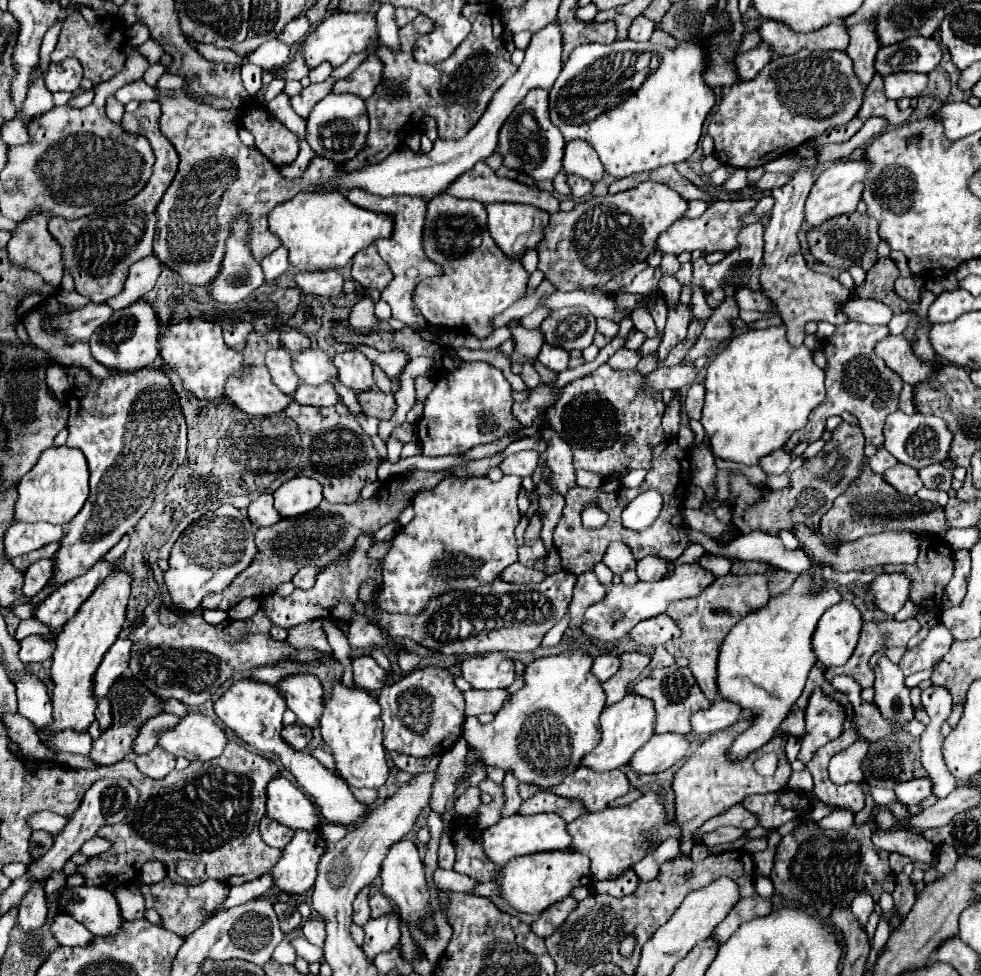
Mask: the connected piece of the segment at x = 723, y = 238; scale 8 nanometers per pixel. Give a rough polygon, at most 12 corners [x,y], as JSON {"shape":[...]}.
{"shape":[[755,200],[711,202],[701,218],[677,220],[661,252],[731,252]]}

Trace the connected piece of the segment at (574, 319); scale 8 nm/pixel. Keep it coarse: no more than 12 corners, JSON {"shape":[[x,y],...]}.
{"shape":[[577,308],[549,312],[545,342],[565,350],[591,346],[595,318]]}

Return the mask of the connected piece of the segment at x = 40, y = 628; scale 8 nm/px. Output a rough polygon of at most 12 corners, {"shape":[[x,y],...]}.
{"shape":[[37,618],[21,620],[13,637],[45,635],[48,626]]}

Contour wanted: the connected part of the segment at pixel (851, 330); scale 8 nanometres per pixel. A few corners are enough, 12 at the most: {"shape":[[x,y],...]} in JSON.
{"shape":[[837,326],[825,340],[825,400],[783,446],[791,460],[829,416],[851,412],[883,444],[901,378],[873,352],[887,326]]}

